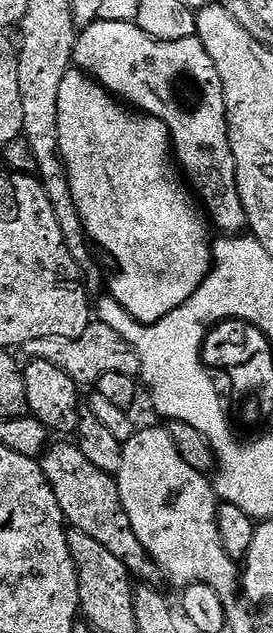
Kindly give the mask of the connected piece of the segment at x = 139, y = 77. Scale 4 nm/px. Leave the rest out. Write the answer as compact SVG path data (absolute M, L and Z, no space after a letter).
M98 20L77 32L72 59L79 72L86 73L92 80L98 81L113 97L166 123L172 136L175 160L187 184L194 190L207 220L215 228L217 225L221 234L240 235L248 229L248 216L246 207L242 207L242 195L238 195L236 164L228 138L222 79L218 79L218 67L214 67L214 59L206 55L206 47L202 47L197 37L166 43L150 39L146 31L142 31L131 21L110 23Z

